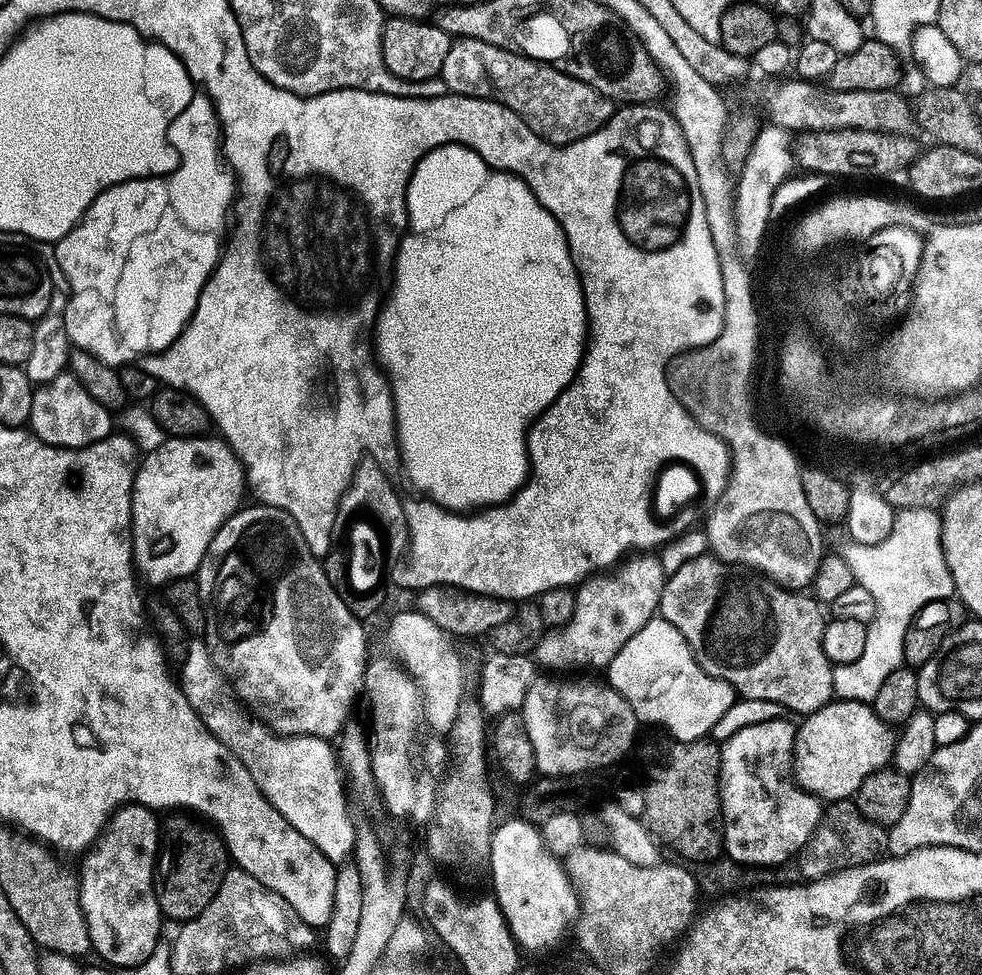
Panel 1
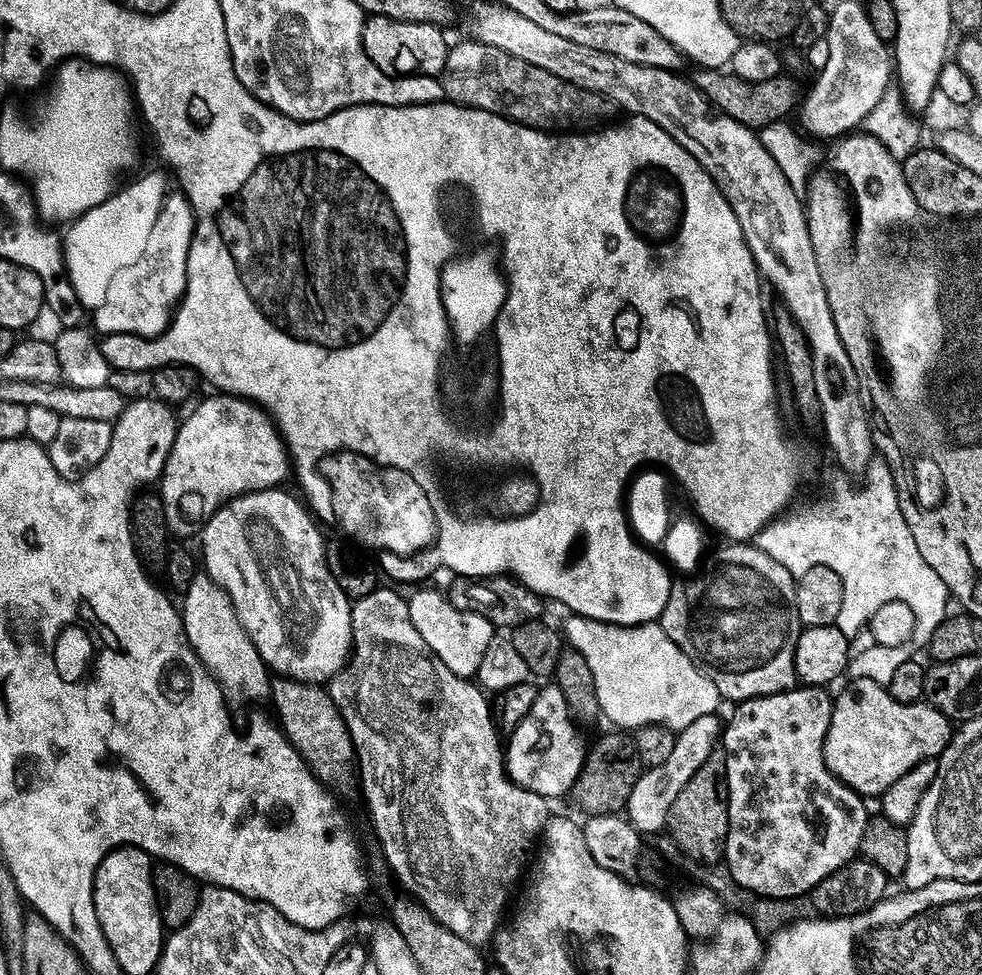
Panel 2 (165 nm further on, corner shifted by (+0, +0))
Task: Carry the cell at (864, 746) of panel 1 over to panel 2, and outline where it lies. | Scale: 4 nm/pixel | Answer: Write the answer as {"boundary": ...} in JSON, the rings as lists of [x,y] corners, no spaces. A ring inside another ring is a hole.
{"boundary":[[[852,680],[849,688],[835,697],[830,718],[830,730],[826,734],[824,757],[826,766],[847,786],[865,798],[883,797],[899,779],[909,774],[920,763],[939,761],[954,735],[954,724],[927,702],[903,705],[896,702],[885,685],[868,680]]]}

